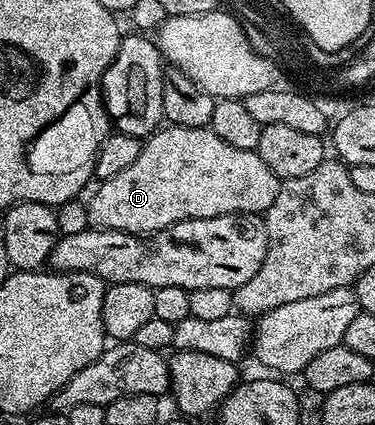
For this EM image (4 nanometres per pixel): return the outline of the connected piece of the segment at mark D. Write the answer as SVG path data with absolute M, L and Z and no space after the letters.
M170 125L169 127L159 128L143 140L140 156L125 171L120 171L120 175L112 175L112 179L103 181L97 186L99 189L91 197L88 197L88 219L91 226L96 229L111 229L112 231L120 231L121 233L149 235L159 233L161 229L166 229L170 225L175 225L188 219L208 219L209 217L219 217L220 215L228 215L229 213L262 215L265 214L268 207L272 207L272 203L278 194L279 184L280 178L270 170L268 163L264 163L264 159L260 159L260 155L255 150L231 147L230 144L224 143L224 139L220 139L220 135L216 135L208 127L197 129L196 127Z

